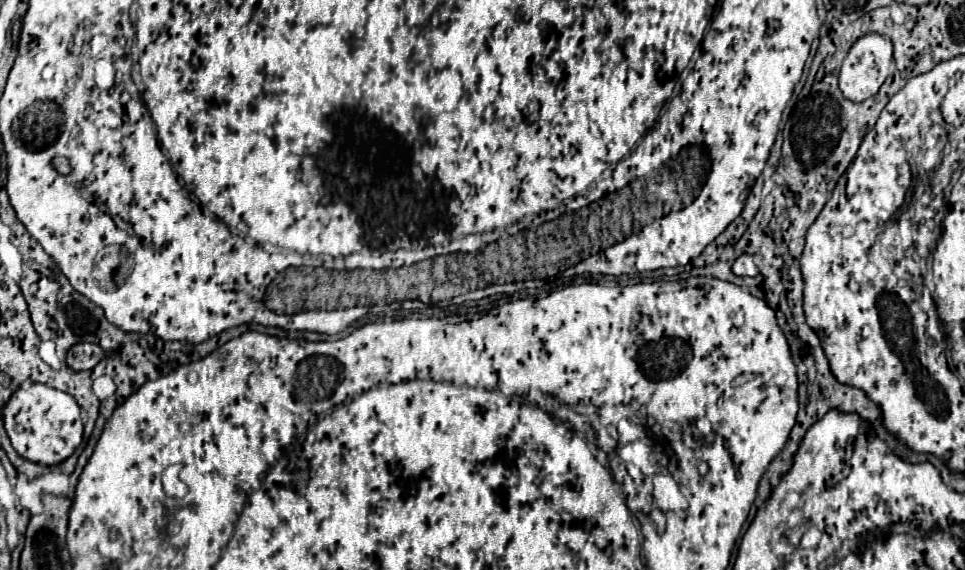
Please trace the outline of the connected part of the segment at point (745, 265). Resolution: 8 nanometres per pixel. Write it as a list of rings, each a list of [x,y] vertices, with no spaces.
[[[741,254],[741,256],[735,260],[735,264],[733,264],[733,272],[735,272],[737,276],[757,276],[757,274],[759,274],[759,270],[757,270],[751,254]]]

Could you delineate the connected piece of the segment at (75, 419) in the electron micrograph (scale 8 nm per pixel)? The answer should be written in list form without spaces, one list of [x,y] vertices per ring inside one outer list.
[[[31,384],[29,388],[19,388],[9,398],[3,410],[3,420],[13,448],[23,458],[43,466],[61,464],[83,442],[83,420],[79,404],[71,394],[45,384]]]

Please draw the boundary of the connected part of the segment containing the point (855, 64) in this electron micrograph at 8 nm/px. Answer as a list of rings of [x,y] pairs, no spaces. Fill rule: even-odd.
[[[867,34],[851,46],[847,58],[843,60],[843,66],[839,72],[839,88],[847,100],[863,102],[877,94],[877,90],[881,88],[881,84],[885,82],[885,78],[891,72],[893,72],[893,44],[891,44],[891,40],[887,40],[879,34]]]

